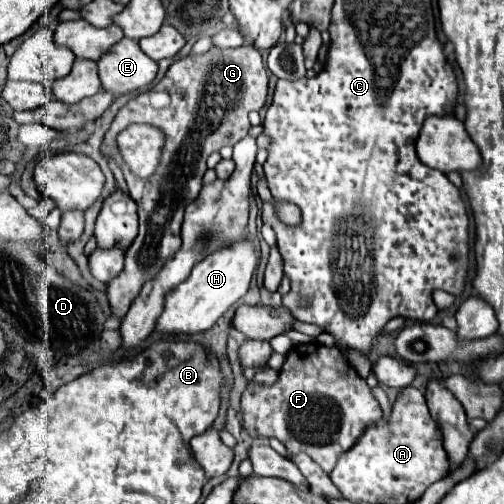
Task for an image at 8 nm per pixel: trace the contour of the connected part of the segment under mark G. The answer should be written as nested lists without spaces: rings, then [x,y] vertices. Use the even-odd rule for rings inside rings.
[[[253,45],[231,49],[211,47],[207,53],[177,59],[153,89],[143,91],[135,99],[131,99],[113,119],[101,151],[109,153],[123,169],[125,181],[129,185],[129,195],[139,207],[139,233],[125,251],[123,271],[109,283],[107,295],[113,313],[123,317],[135,295],[139,295],[143,283],[147,279],[153,279],[161,271],[165,259],[179,249],[179,229],[183,213],[185,207],[197,199],[203,187],[201,179],[205,175],[209,153],[219,151],[225,145],[233,147],[249,133],[251,125],[247,115],[251,109],[259,111],[265,105],[267,81],[269,77],[261,53]],[[131,123],[153,125],[165,135],[159,167],[149,179],[131,175],[127,163],[123,163],[119,151],[115,149],[115,137]]]

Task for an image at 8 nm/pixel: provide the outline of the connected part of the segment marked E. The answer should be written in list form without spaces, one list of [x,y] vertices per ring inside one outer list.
[[[127,37],[115,43],[107,55],[101,55],[97,67],[103,89],[113,97],[147,87],[157,75],[157,63],[141,51],[137,41]]]

